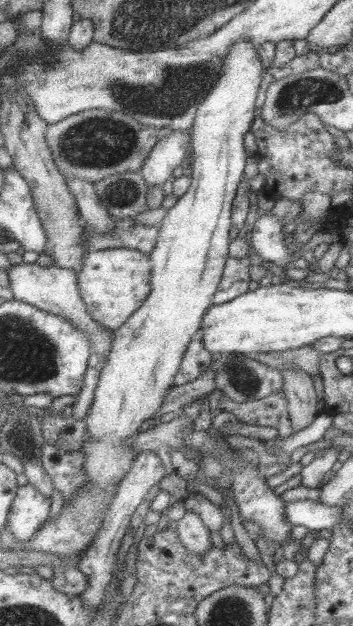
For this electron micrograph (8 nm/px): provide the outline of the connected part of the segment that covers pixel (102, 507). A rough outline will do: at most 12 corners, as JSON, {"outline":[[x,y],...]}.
{"outline":[[238,38],[198,107],[192,188],[115,342],[84,491],[16,549],[84,557],[229,262],[264,71]]}

